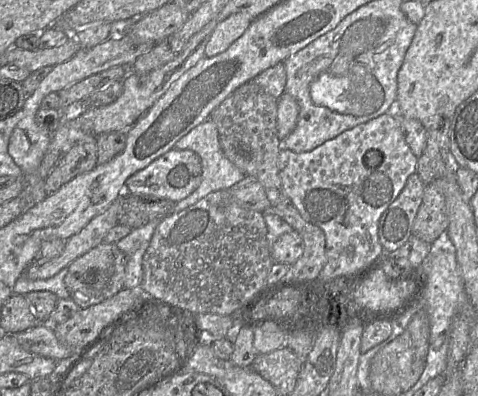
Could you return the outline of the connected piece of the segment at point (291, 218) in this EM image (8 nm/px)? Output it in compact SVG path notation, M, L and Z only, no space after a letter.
M292 203L278 207L269 206L263 214L273 214L287 222L303 239L304 251L290 266L286 277L289 282L307 284L317 278L326 263L326 239L324 232L307 222Z

